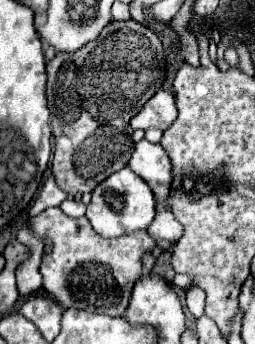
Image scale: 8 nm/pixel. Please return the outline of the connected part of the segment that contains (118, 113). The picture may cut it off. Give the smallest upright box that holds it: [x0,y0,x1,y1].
[46,20,166,194]

